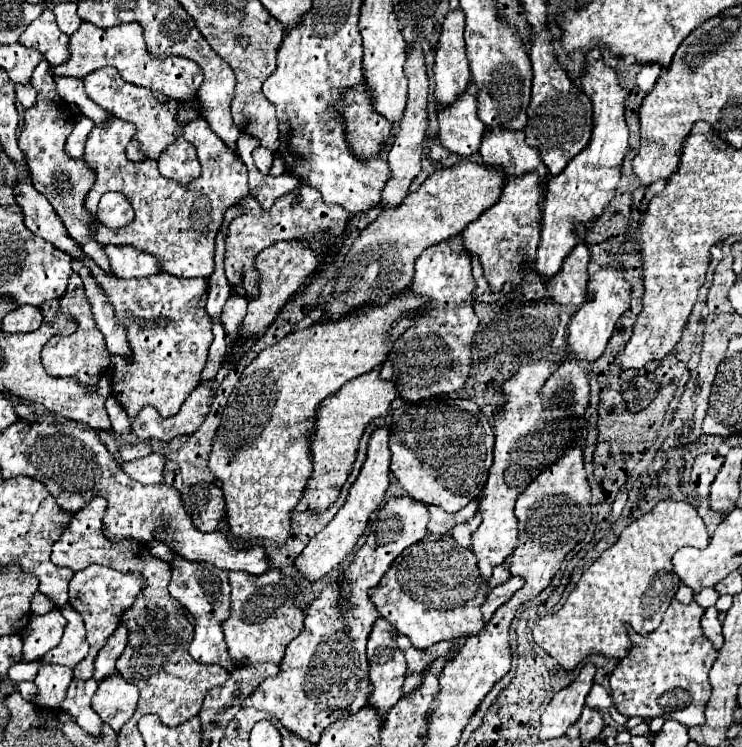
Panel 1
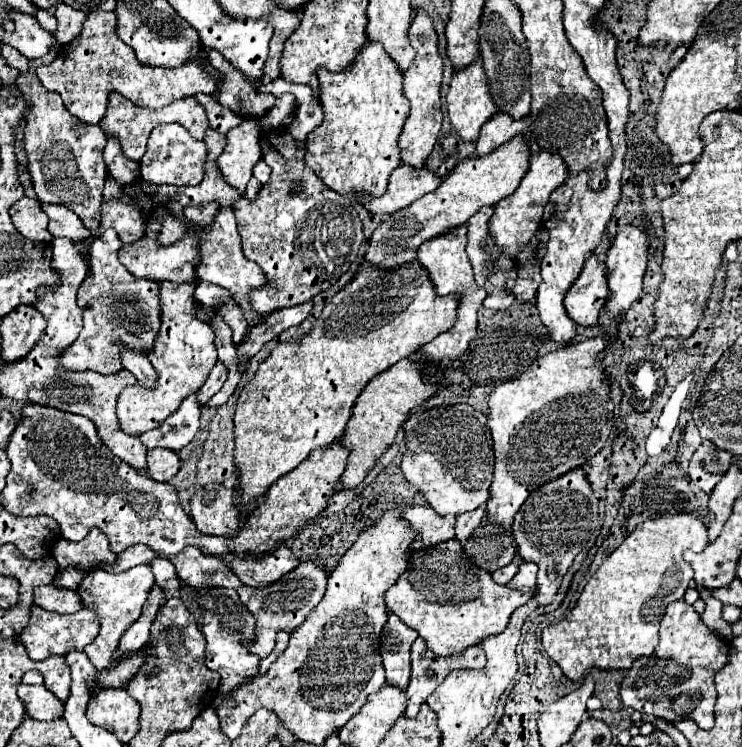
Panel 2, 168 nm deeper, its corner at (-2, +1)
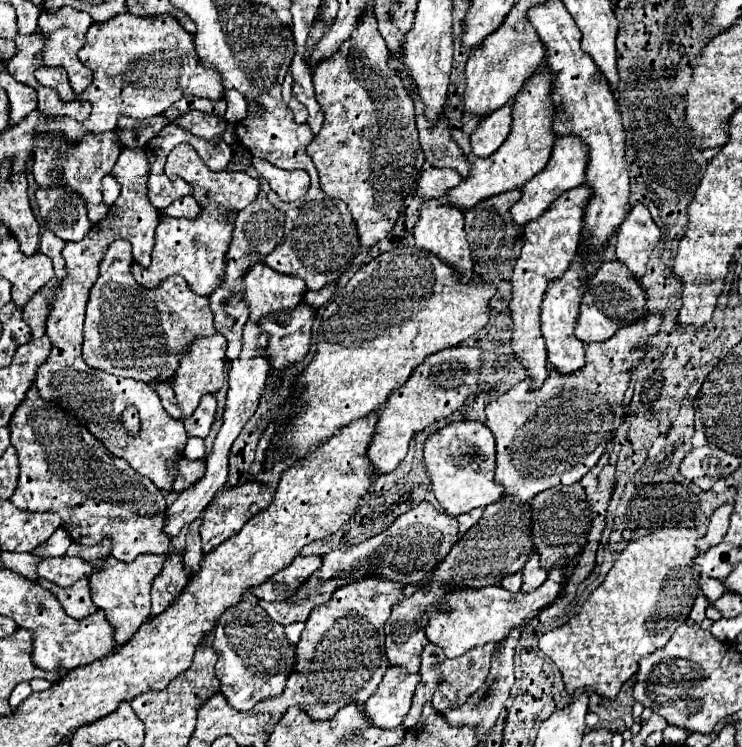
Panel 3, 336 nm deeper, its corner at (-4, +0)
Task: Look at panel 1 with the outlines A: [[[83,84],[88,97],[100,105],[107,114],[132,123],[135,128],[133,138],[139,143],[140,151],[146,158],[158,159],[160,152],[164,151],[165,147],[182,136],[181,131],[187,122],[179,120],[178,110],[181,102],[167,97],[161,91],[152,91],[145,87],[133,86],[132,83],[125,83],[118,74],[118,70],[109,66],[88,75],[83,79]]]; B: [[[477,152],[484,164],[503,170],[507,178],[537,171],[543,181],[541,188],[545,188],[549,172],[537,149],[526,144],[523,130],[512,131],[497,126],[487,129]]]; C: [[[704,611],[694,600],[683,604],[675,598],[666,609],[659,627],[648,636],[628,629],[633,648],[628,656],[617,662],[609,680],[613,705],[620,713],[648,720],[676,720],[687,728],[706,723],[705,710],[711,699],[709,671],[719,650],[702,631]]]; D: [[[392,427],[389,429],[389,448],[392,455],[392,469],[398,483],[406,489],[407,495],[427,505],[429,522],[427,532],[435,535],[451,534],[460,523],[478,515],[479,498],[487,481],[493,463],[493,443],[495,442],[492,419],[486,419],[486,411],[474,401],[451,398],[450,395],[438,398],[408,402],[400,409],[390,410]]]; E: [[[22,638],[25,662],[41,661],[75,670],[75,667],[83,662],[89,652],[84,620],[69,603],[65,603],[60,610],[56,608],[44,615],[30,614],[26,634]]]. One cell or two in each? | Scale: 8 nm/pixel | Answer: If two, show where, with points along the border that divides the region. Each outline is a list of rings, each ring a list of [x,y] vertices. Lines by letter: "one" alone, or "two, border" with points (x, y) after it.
A: one
B: one
C: one
D: two, border (478, 499), (471, 500), (461, 509), (451, 513), (434, 504), (427, 506)
E: two, border (60, 610), (67, 621), (63, 628), (62, 636), (59, 643), (40, 660)

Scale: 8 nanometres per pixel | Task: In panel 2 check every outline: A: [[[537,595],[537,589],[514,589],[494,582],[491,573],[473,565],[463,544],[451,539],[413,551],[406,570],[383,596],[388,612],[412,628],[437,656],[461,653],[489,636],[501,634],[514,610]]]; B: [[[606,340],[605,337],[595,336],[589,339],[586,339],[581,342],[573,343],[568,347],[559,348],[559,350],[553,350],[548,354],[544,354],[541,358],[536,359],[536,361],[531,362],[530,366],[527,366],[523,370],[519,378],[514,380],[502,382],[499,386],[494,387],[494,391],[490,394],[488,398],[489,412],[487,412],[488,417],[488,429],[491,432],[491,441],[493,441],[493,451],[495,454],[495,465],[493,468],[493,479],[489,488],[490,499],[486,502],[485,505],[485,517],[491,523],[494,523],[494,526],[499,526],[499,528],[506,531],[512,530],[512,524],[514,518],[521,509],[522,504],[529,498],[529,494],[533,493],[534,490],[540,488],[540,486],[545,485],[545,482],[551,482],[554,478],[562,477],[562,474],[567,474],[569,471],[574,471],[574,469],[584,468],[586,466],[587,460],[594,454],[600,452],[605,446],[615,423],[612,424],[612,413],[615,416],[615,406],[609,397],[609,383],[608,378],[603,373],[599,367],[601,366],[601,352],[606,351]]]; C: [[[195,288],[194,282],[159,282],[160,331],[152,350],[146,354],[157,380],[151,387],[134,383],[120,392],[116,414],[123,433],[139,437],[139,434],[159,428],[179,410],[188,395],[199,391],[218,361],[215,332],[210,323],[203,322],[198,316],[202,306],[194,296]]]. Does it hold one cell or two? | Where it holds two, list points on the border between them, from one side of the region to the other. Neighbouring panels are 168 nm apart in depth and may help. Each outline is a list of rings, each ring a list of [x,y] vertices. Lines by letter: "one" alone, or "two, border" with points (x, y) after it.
A: one
B: one
C: one

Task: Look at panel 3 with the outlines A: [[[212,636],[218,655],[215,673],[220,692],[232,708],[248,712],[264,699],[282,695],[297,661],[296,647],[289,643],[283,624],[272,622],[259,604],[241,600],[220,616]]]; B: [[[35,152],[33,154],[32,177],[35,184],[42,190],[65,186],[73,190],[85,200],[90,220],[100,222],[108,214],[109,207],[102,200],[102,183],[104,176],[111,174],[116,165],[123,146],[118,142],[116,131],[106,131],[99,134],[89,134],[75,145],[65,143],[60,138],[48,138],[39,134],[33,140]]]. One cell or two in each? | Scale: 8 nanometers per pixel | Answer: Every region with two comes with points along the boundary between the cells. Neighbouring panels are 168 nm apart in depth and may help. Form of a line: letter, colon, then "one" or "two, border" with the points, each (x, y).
A: one
B: one

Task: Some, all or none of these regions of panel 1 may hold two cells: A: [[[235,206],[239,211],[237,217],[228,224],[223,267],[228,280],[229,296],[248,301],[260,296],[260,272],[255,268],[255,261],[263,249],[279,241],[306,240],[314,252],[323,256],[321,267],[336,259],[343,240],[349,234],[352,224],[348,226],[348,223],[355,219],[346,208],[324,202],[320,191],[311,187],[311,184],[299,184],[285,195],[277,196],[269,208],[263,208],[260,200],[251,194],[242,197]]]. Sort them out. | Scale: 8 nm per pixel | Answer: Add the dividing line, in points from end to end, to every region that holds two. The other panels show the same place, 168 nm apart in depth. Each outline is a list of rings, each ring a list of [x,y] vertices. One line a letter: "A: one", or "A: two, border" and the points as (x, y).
A: one

